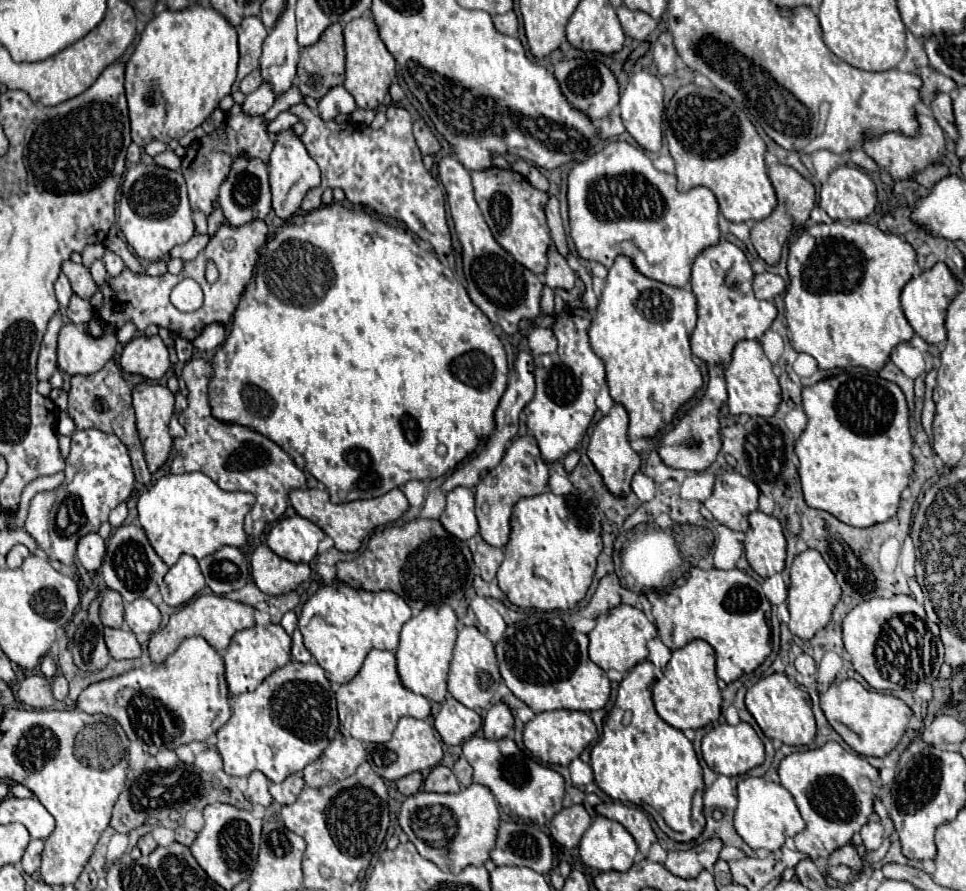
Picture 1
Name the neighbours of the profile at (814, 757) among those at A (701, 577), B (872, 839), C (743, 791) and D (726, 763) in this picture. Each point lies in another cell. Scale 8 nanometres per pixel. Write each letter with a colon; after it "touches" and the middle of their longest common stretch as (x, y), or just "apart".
A: apart
B: touches (863, 826)
C: touches (797, 806)
D: apart

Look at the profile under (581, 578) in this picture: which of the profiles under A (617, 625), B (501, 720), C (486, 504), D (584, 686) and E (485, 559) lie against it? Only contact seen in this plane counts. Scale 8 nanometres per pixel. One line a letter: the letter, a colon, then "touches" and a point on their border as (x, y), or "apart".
A: apart
B: apart
C: touches (512, 510)
D: touches (546, 610)
E: touches (499, 565)

